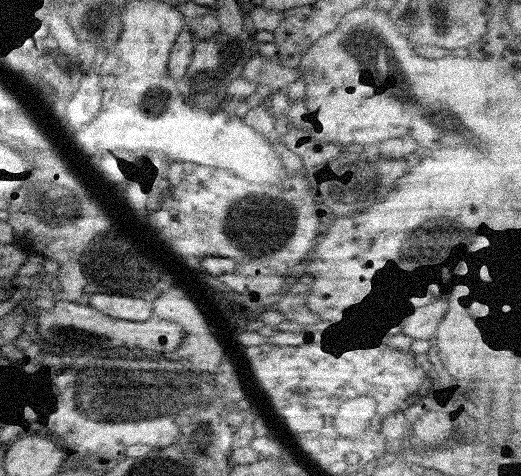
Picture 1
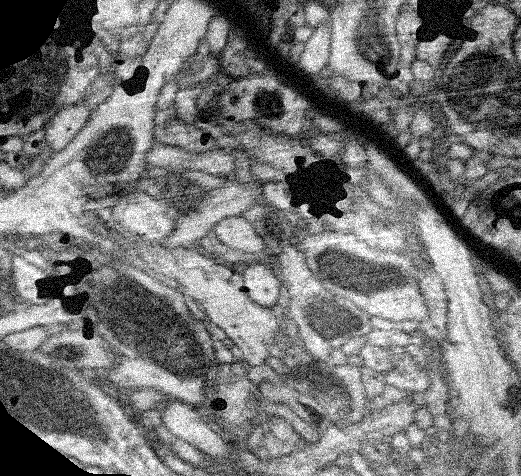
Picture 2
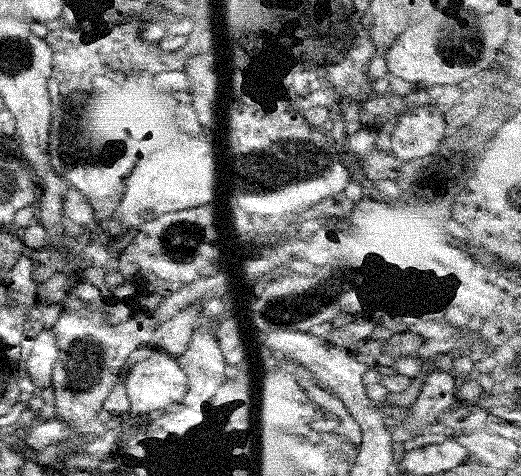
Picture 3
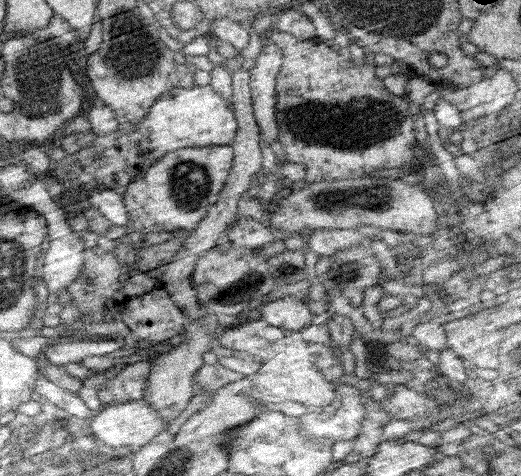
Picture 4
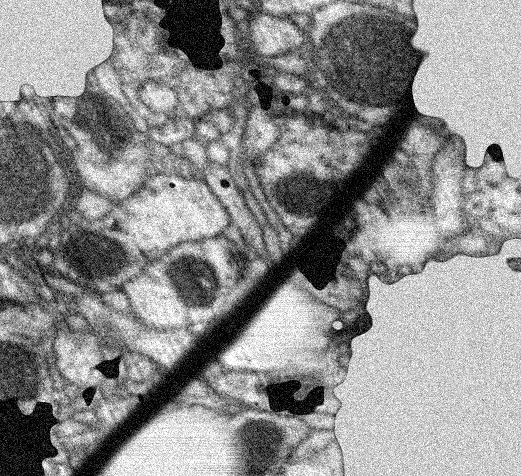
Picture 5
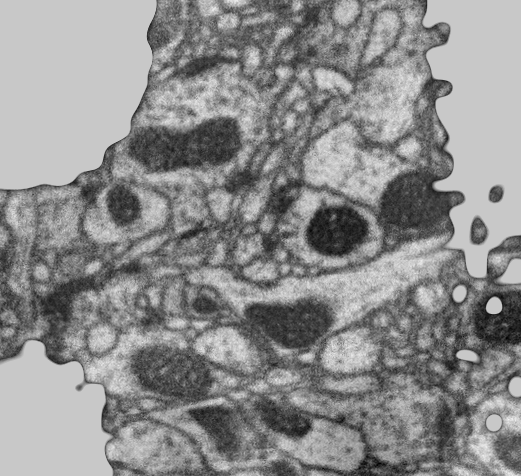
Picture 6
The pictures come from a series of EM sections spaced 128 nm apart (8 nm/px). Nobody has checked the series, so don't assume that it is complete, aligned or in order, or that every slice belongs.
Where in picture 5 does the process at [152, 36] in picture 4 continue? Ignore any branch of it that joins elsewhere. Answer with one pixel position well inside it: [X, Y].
[112, 157]

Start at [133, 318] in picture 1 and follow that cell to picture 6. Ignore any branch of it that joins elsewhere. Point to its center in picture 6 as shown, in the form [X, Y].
[359, 350]

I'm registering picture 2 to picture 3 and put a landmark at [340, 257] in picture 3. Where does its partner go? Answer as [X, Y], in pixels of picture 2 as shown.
[408, 262]

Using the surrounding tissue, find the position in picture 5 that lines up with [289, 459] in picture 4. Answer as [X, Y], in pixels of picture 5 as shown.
[318, 475]

